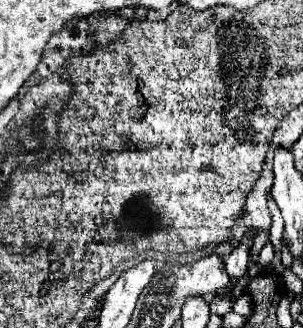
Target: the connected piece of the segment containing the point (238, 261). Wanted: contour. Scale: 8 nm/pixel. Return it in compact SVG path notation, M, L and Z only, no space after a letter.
M248 230L246 236L242 238L242 242L238 242L238 246L236 246L236 248L228 254L228 258L224 260L226 272L228 272L228 276L232 278L228 290L234 288L234 286L238 284L238 280L240 280L240 278L244 276L244 272L246 272L248 252L250 252L250 248L252 248L252 240L254 240L254 234L250 234L250 230Z

